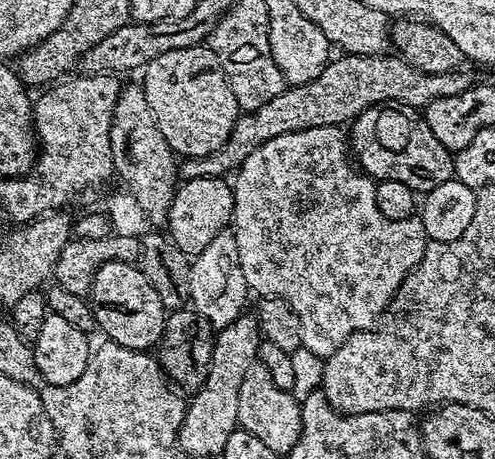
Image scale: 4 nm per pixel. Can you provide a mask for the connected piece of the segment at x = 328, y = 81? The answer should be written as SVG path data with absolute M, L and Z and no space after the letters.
M397 53L343 54L341 57L331 58L324 73L320 73L320 77L304 85L287 86L286 90L280 93L280 97L272 97L272 101L268 101L268 105L260 105L258 111L239 114L225 145L211 155L199 159L186 159L181 164L180 175L183 180L226 177L237 172L242 162L253 151L260 149L264 141L272 141L272 137L313 127L346 125L357 119L360 113L364 113L364 109L379 105L406 103L409 107L425 109L432 101L440 97L464 93L464 89L470 86L472 86L472 79L466 69L448 73L426 73L413 67Z

